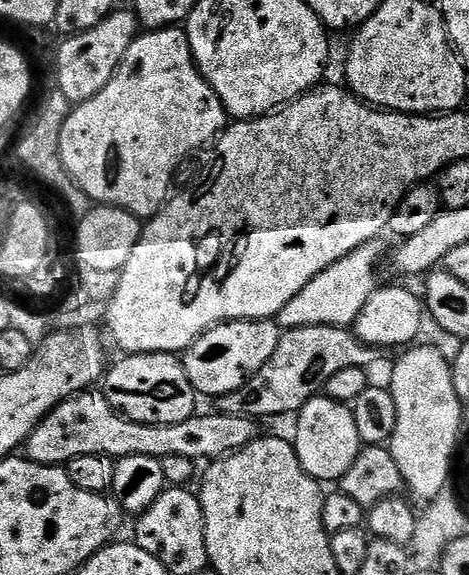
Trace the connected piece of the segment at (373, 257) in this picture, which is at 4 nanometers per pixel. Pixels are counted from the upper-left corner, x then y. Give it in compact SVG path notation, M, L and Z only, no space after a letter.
M375 240L348 252L342 260L336 260L320 276L316 276L288 304L280 311L276 319L283 331L304 328L305 326L340 326L353 327L356 316L360 316L360 308L372 296L372 292L378 289L378 265L382 262L381 241Z

